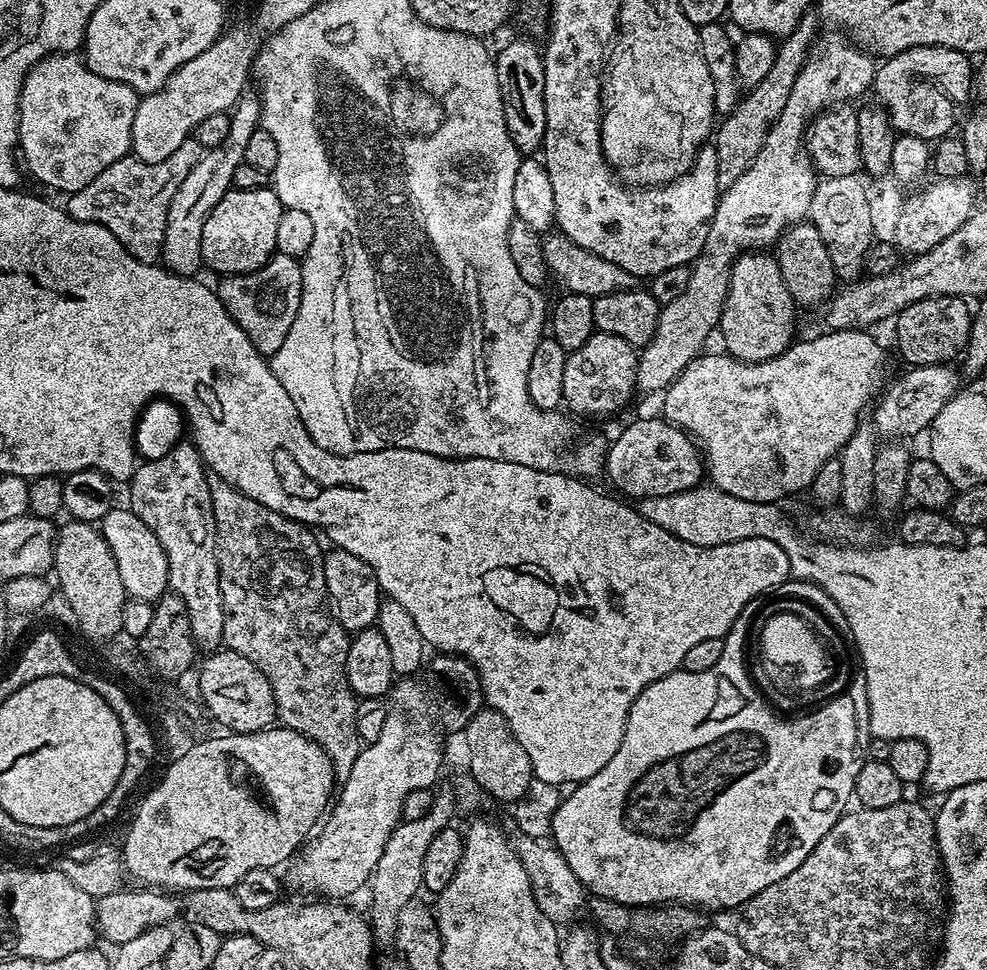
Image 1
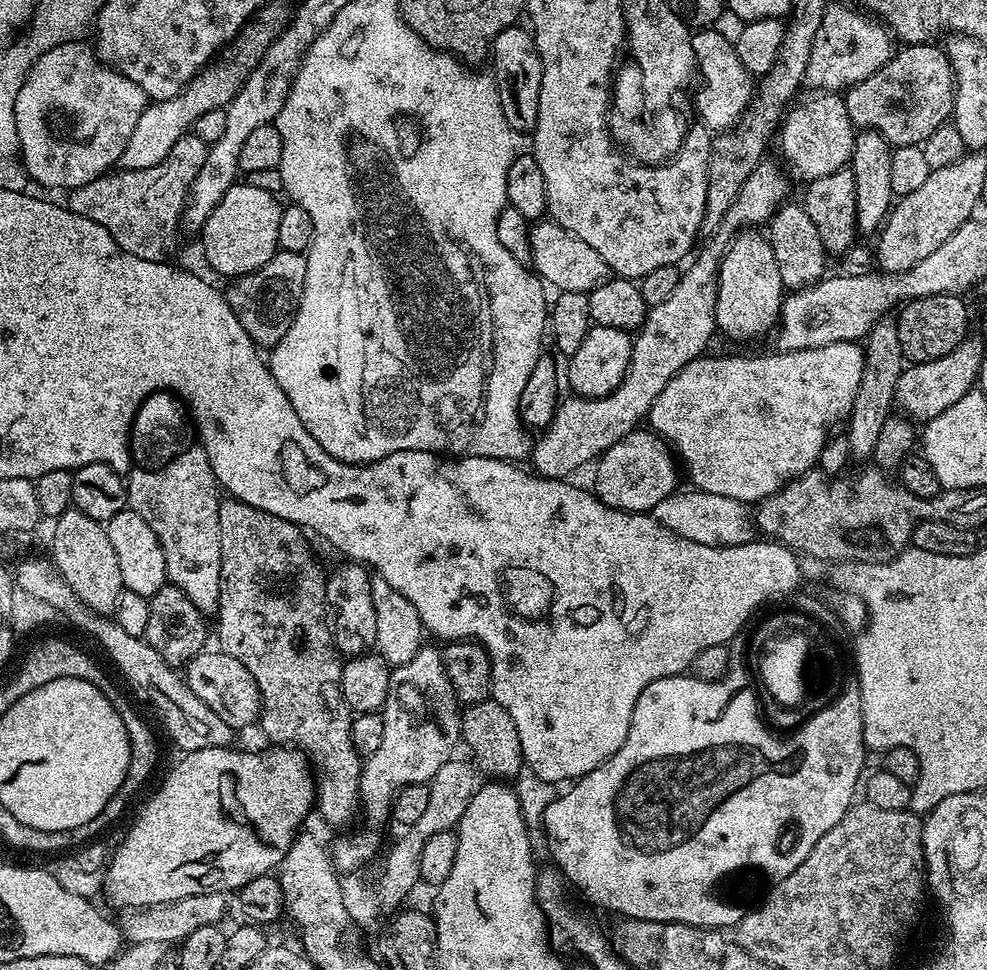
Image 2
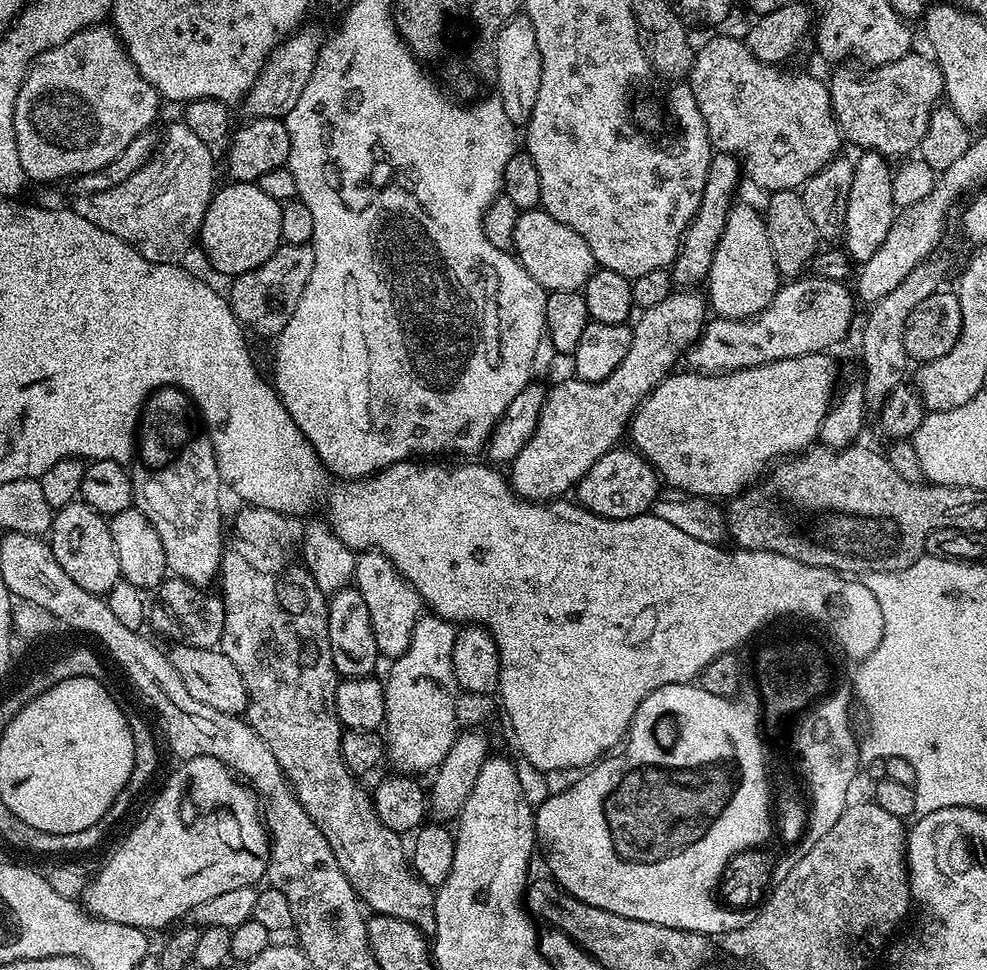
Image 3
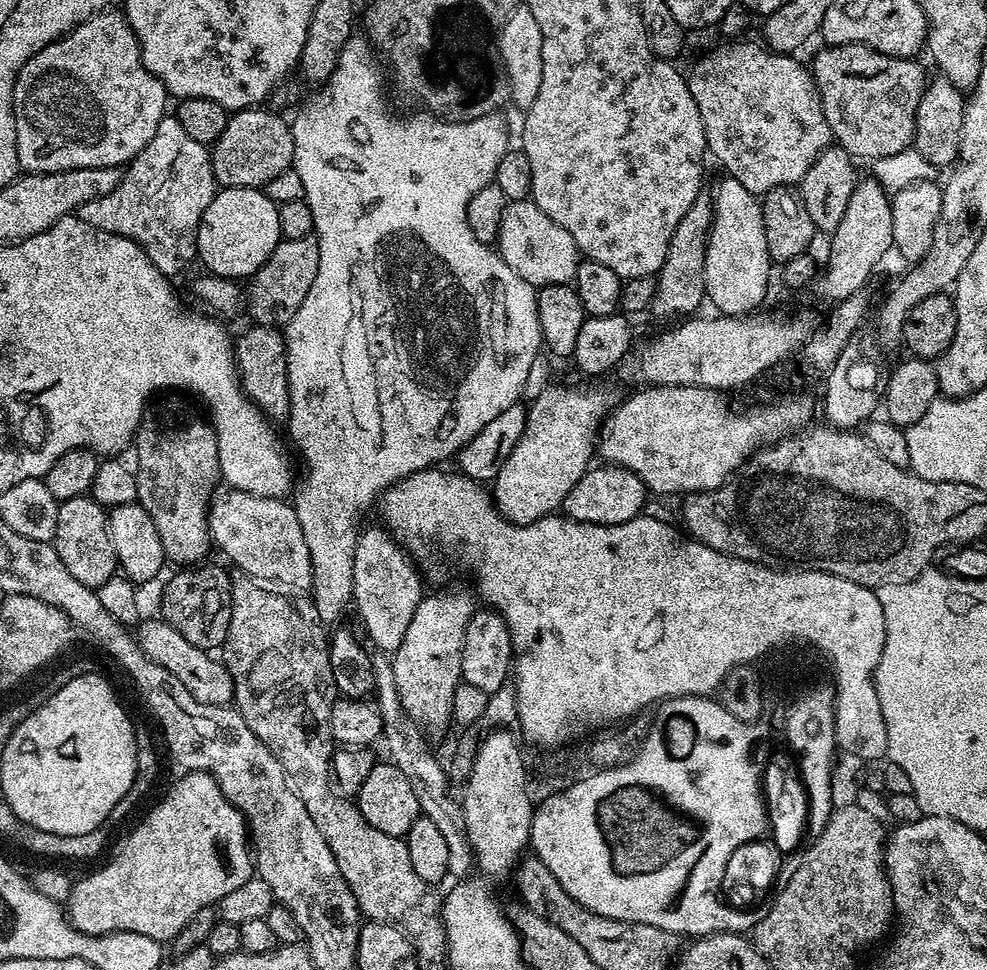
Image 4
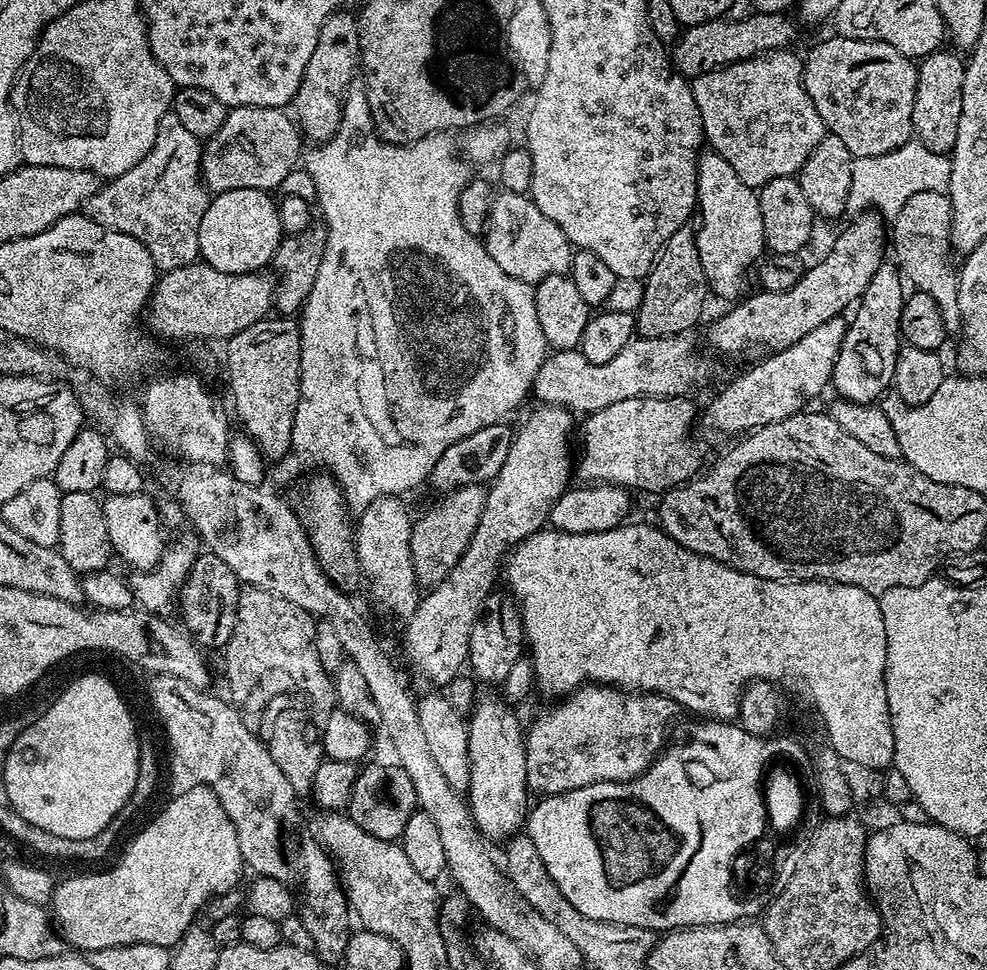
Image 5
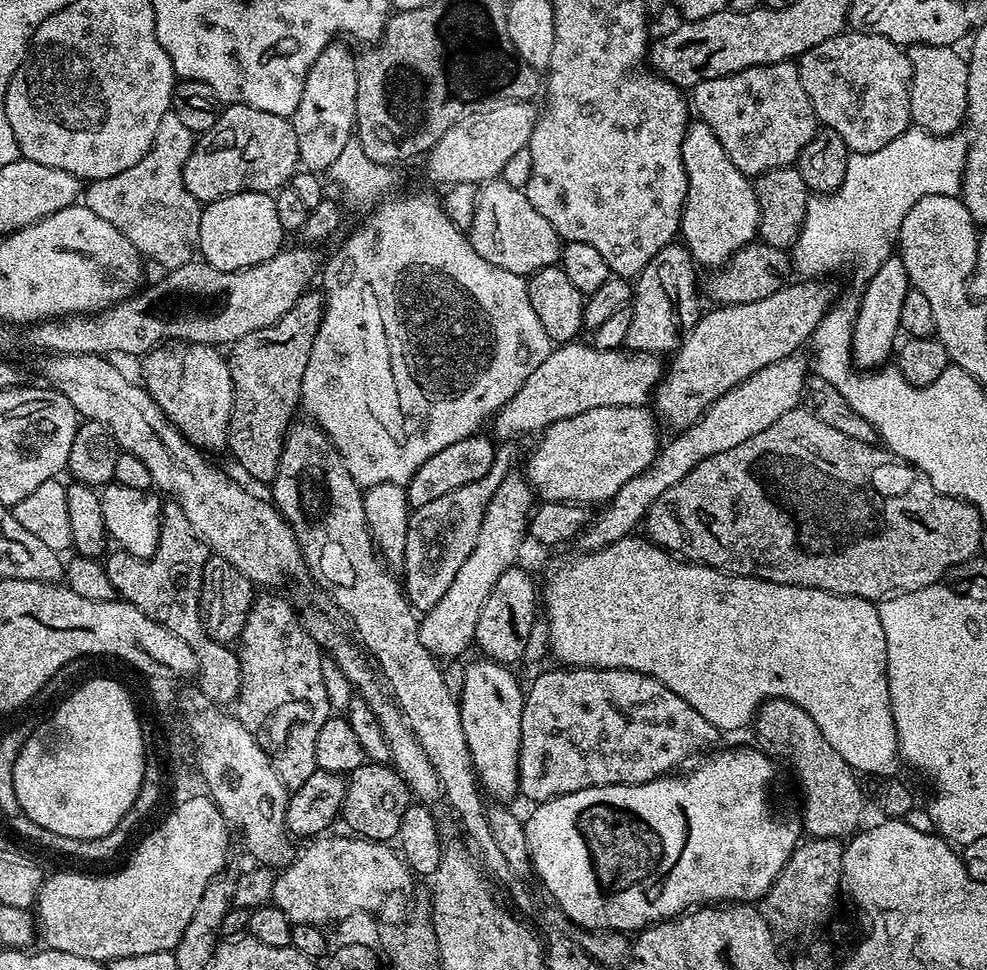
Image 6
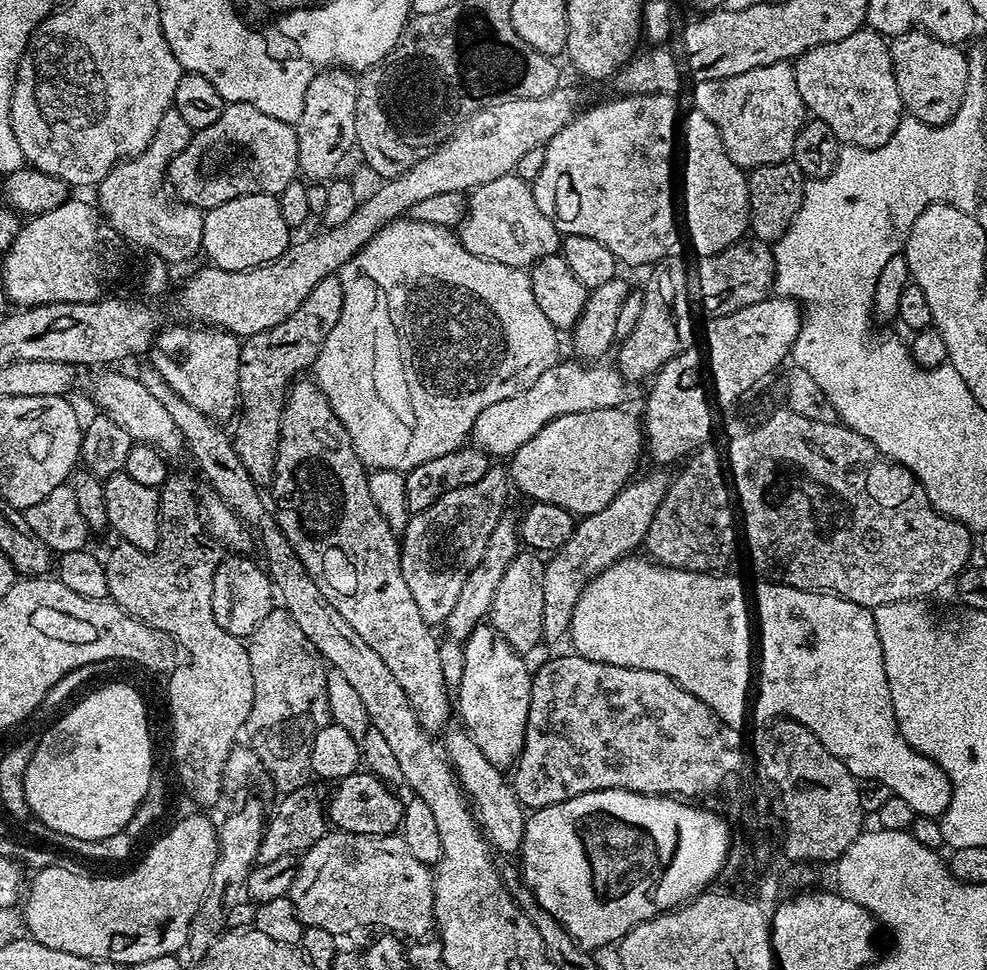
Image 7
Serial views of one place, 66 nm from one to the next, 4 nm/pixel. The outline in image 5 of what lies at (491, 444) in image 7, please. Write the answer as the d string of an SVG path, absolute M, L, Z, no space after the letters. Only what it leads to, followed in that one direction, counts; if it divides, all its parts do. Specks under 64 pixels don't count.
M695 335L640 336L634 338L610 362L588 362L578 350L552 352L532 383L540 404L557 404L573 414L597 412L614 402L639 396L682 396L704 384L716 364L707 360L696 345Z

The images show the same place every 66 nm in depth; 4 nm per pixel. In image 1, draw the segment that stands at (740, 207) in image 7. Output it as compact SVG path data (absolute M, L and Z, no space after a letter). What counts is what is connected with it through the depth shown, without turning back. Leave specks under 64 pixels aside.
M764 250L743 252L734 262L730 274L730 286L726 294L724 309L720 315L718 336L724 339L723 351L747 364L766 362L778 354L782 354L797 339L796 312L798 305L792 299L790 290L786 290L786 282L782 282L782 270L778 266L775 255Z

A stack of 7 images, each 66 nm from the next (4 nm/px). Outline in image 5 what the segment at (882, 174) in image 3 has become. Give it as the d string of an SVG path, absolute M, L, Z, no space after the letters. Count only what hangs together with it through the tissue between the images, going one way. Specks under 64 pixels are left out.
M864 210L853 216L856 217L837 234L832 249L813 268L811 265L790 290L756 290L756 293L745 295L709 326L709 342L724 356L740 356L744 348L781 352L786 346L794 346L798 338L810 334L810 330L822 326L822 322L830 322L830 318L847 313L886 260L886 224L880 213Z

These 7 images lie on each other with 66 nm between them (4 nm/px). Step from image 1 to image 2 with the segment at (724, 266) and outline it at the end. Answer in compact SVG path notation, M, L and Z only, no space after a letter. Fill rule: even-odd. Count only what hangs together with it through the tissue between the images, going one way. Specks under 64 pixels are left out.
M829 3L822 18L822 26L818 26L814 46L810 50L810 63L806 66L804 84L812 87L809 89L843 93L853 84L862 82L870 78L870 74L882 70L882 66L892 60L893 33L875 15L857 8L851 8L848 4ZM761 162L754 174L746 178L738 198L734 198L734 204L730 210L726 210L724 221L714 238L709 239L712 241L691 257L692 265L688 269L685 267L681 271L678 287L670 293L670 298L666 298L666 302L661 302L659 306L649 308L643 326L635 333L632 341L632 357L624 381L602 398L568 394L557 404L552 423L539 433L540 440L538 436L530 453L530 464L535 475L568 478L575 468L588 463L591 465L607 448L614 446L614 442L637 431L639 424L636 423L639 420L641 423L647 417L654 398L666 390L666 382L670 382L678 370L709 351L708 343L712 335L718 332L716 295L720 259L727 252L729 241L741 230L767 225L780 205L789 199L790 177L787 171L779 163L768 163Z

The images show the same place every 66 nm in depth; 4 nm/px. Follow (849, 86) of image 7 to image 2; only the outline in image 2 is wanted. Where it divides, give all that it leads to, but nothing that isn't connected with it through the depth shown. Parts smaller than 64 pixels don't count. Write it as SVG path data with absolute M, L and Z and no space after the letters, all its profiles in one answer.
M929 42L927 44L910 44L900 49L893 55L890 62L886 62L886 66L882 66L882 70L878 70L874 74L870 74L870 78L866 78L862 82L853 84L851 88L847 89L843 93L844 101L846 102L846 110L850 114L853 125L857 129L867 130L870 132L877 132L882 134L882 138L886 138L889 144L895 146L896 148L901 148L902 146L910 146L911 144L923 145L926 138L930 138L930 134L934 134L934 130L938 130L938 126L949 123L952 118L952 107L956 101L956 79L952 73L952 67L950 66L950 58L948 57L947 51L943 47L935 48L937 45L935 43Z

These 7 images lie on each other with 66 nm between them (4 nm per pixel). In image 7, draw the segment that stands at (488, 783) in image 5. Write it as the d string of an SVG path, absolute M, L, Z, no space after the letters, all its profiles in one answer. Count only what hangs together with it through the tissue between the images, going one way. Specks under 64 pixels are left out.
M481 622L463 641L463 646L466 667L458 689L458 716L460 712L464 719L463 731L493 766L511 769L524 748L532 672L524 665L525 657L514 651L487 623Z

